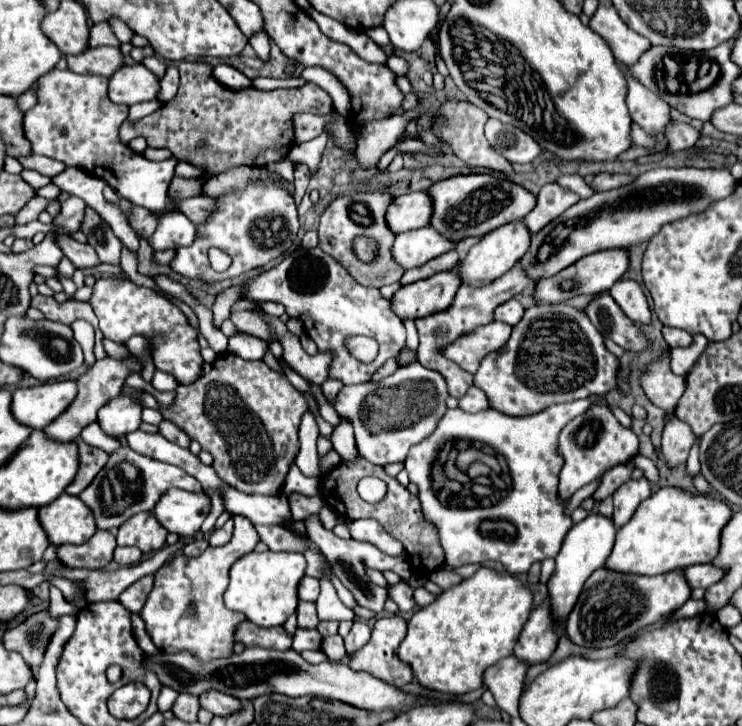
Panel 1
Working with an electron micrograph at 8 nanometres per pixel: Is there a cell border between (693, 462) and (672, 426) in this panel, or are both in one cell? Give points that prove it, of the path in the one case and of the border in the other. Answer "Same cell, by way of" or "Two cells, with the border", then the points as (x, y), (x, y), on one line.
Two cells, with the border (686, 464), (689, 457), (691, 446), (695, 443), (696, 437)

